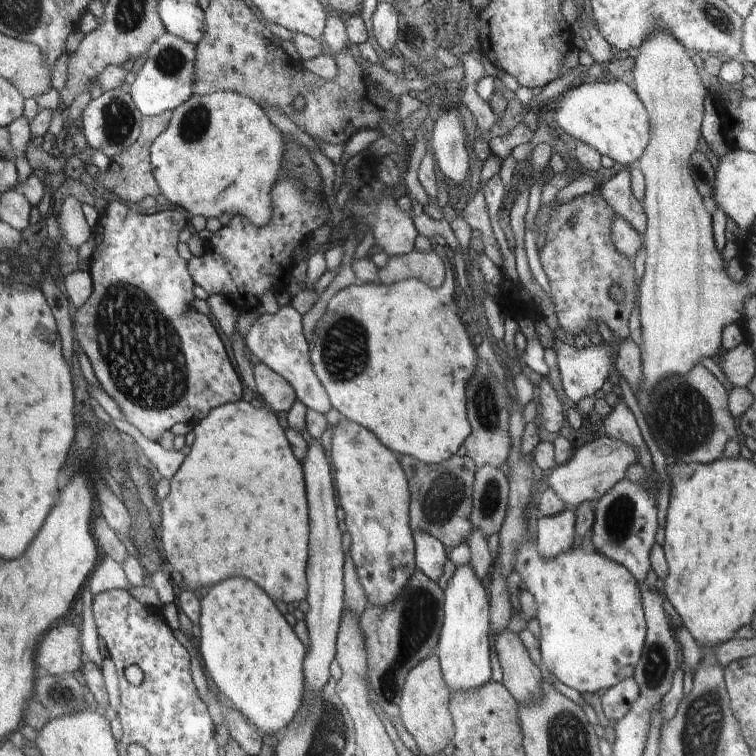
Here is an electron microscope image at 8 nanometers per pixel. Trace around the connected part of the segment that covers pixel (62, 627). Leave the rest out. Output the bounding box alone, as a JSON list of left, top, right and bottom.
[36,623,84,675]

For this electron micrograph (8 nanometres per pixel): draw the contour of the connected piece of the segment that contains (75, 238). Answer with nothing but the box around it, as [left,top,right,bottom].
[57,198,93,248]

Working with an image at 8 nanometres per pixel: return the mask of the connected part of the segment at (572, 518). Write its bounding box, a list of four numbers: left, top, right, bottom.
[536,506,577,558]

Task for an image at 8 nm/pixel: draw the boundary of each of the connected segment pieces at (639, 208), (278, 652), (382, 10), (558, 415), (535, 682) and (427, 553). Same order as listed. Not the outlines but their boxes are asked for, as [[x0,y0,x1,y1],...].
[[599,166,647,235],[199,578,308,736],[372,1,399,52],[537,376,564,432],[491,628,543,704],[413,530,448,583]]

